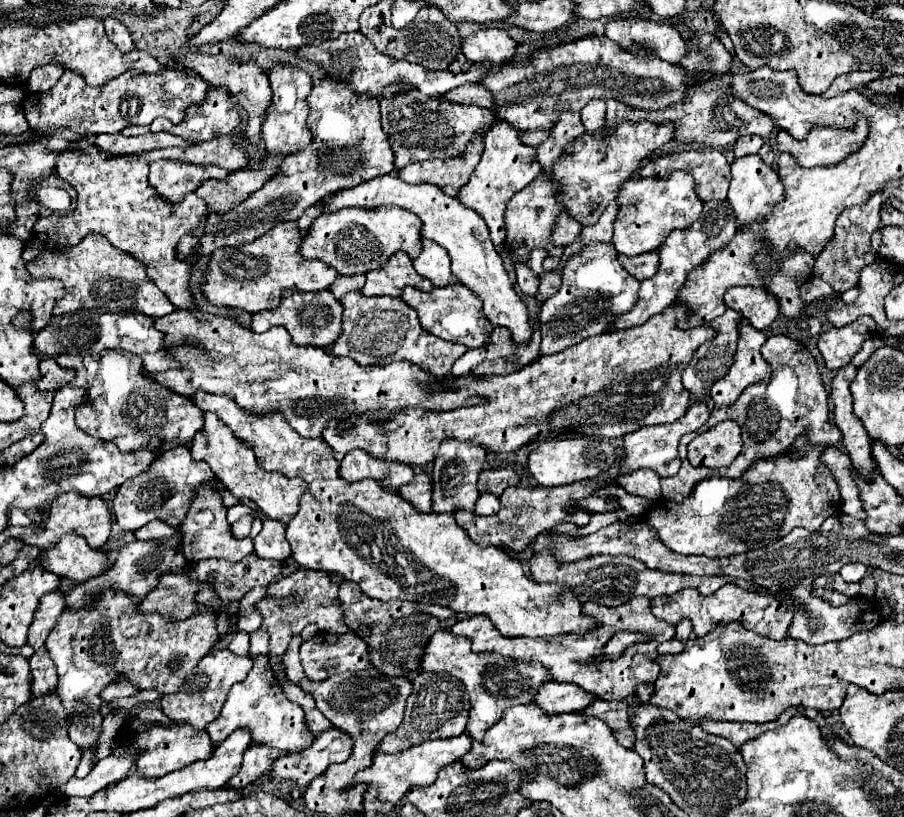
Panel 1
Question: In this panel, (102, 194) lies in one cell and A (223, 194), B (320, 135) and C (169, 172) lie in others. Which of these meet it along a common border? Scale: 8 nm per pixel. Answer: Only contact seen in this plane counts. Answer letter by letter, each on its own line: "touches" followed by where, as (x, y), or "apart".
A: touches (203, 201)
B: touches (185, 235)
C: touches (158, 192)

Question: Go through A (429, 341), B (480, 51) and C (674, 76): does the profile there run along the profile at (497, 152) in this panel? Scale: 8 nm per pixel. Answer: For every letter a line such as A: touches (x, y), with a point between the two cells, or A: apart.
A: apart
B: apart
C: touches (510, 124)

